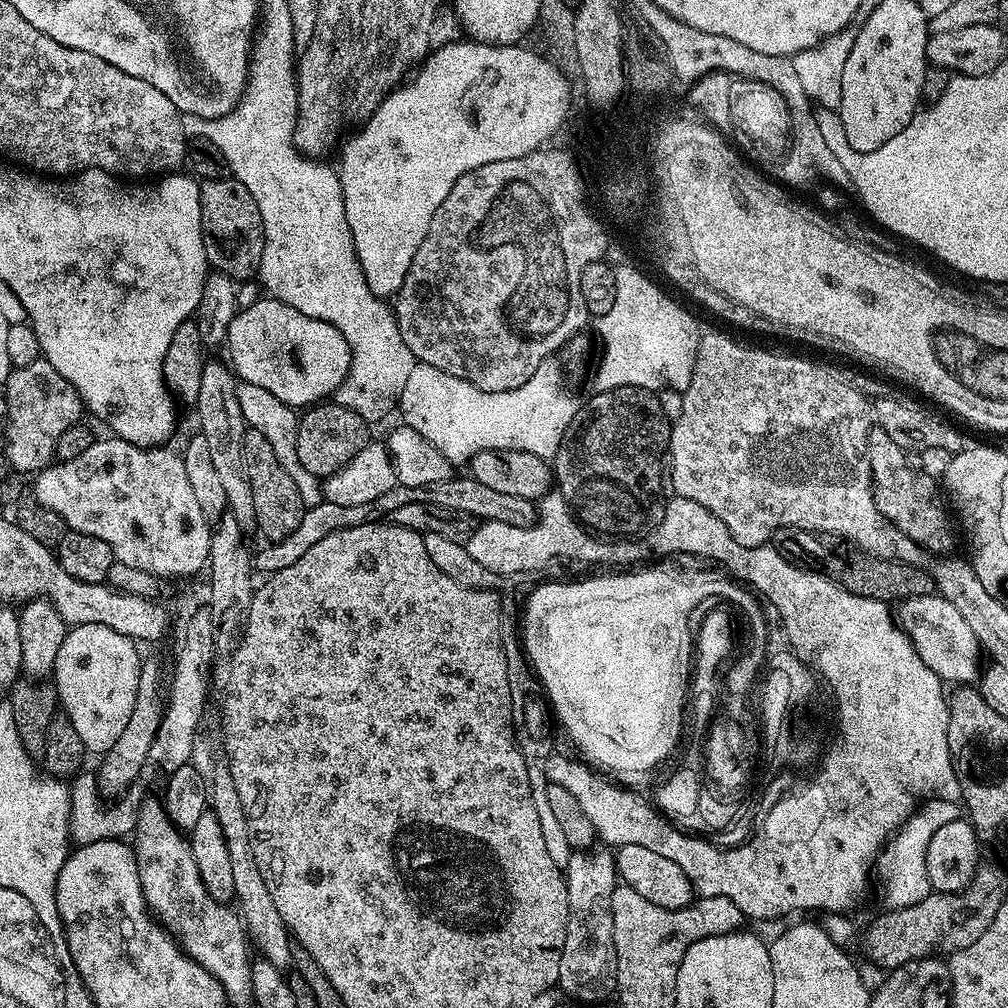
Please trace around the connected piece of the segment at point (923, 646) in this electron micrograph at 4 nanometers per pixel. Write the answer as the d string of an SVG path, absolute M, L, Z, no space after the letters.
M909 596L899 601L897 608L900 609L895 609L895 623L914 646L918 658L922 658L922 662L926 662L941 681L953 680L953 685L964 686L981 675L982 649L978 638L974 638L974 630L970 630L962 614L958 614L956 607L946 602L944 596Z

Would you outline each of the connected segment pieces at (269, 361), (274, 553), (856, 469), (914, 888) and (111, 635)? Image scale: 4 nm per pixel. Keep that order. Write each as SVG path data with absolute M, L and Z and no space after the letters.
M271 298L258 299L249 308L240 308L237 311L236 317L228 327L227 348L230 367L243 383L262 386L262 390L270 390L270 394L274 394L278 402L288 404L297 410L327 401L336 393L350 370L352 357L346 338L333 324L310 318L294 310L294 306L286 306L282 301Z
M471 476L455 477L451 483L441 482L435 486L426 488L402 488L394 487L386 494L382 494L382 498L378 498L372 504L366 506L338 506L334 502L324 500L319 504L305 507L302 514L302 522L298 522L298 526L292 534L286 534L286 538L281 540L273 540L265 543L265 548L255 549L252 557L252 566L257 573L271 574L278 570L286 570L286 566L291 566L293 562L298 562L298 558L302 558L302 554L306 554L306 550L310 550L310 546L315 546L317 542L322 542L322 538L326 538L326 534L330 534L334 530L346 530L350 526L358 526L359 524L371 521L373 517L384 518L388 513L398 510L398 506L406 506L406 502L422 502L423 504L441 504L444 507L454 509L455 512L462 512L469 515L472 508L464 508L464 488L468 488L468 484L475 484L476 488L486 488L482 482L478 482Z
M705 331L698 342L694 374L682 393L684 401L680 404L680 417L673 419L668 433L667 459L672 459L672 492L682 498L690 498L690 502L698 502L714 514L726 526L726 530L742 546L758 546L767 544L779 528L792 528L806 532L831 534L859 551L877 559L899 562L905 566L916 566L921 563L922 549L920 545L902 530L894 527L878 510L872 497L872 473L868 471L865 448L868 442L870 427L870 400L863 396L852 384L847 384L836 372L815 364L812 360L803 360L800 356L783 356L780 352L767 352L764 348L747 348L736 340L731 340L724 332Z
M925 800L916 811L896 829L894 835L881 848L874 861L874 876L880 879L880 892L884 895L883 907L888 910L914 906L922 902L932 891L932 883L926 874L926 846L946 822L958 819L957 805L950 800Z
M77 624L62 642L62 650L58 650L54 669L58 704L63 715L74 722L74 730L78 730L78 738L82 738L89 753L108 752L126 730L126 722L130 722L142 663L136 648L137 641L110 630L110 626Z

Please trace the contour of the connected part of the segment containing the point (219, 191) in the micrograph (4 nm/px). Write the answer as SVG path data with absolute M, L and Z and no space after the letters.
M235 178L204 180L200 185L202 230L209 265L226 274L231 280L248 282L259 273L260 259L264 253L264 227L258 202L250 198L250 190Z

